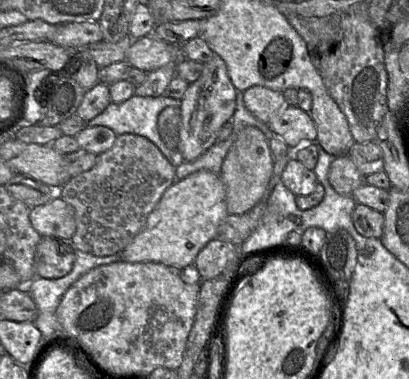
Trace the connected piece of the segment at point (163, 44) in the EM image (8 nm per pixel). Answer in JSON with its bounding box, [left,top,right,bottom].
[125,34,175,73]

